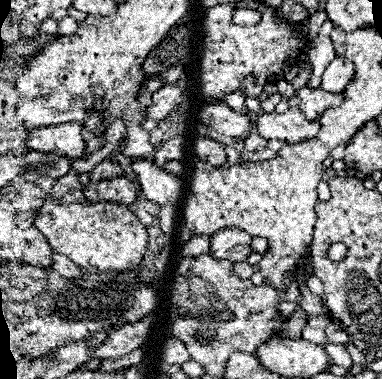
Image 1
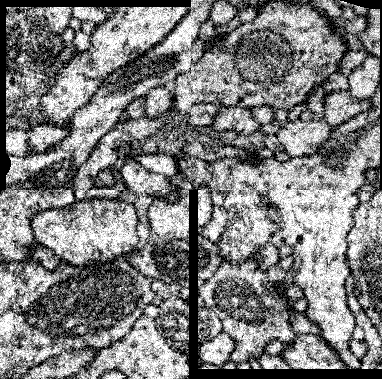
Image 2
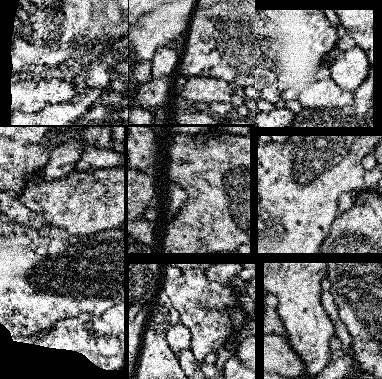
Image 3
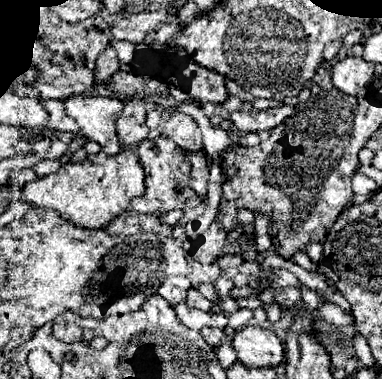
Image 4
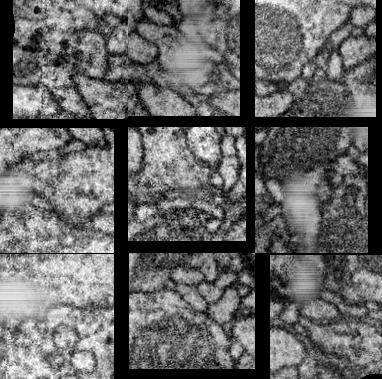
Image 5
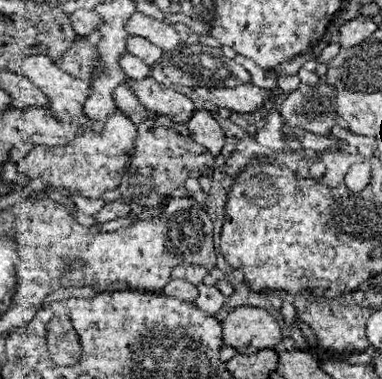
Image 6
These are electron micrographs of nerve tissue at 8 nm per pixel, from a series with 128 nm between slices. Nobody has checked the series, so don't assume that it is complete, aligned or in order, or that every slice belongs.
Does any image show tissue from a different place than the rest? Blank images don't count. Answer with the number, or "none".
none

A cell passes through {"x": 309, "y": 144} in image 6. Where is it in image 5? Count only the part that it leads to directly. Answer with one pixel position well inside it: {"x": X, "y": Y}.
{"x": 344, "y": 166}

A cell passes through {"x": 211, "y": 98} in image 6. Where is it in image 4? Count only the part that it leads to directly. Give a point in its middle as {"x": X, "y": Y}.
{"x": 254, "y": 121}

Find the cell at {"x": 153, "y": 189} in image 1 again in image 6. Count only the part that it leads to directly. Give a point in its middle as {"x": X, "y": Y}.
{"x": 67, "y": 96}

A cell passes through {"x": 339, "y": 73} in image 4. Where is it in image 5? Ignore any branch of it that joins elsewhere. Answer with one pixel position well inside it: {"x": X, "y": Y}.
{"x": 358, "y": 48}

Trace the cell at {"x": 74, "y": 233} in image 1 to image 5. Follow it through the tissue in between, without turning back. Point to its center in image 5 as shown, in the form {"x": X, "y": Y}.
{"x": 80, "y": 185}

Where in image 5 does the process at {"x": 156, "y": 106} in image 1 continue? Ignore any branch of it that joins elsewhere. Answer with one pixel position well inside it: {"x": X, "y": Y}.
{"x": 137, "y": 50}

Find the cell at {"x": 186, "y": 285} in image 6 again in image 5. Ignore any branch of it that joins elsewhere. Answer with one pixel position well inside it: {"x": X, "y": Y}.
{"x": 191, "y": 295}

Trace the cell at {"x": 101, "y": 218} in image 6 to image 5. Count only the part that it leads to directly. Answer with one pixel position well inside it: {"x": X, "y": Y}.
{"x": 107, "y": 224}

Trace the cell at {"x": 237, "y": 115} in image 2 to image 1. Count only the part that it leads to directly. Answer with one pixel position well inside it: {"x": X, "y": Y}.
{"x": 235, "y": 125}

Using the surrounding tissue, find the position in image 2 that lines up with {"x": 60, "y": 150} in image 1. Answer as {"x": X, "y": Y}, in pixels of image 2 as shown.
{"x": 62, "y": 163}

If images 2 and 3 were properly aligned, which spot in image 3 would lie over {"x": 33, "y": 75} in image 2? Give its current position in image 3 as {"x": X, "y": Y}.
{"x": 48, "y": 36}

